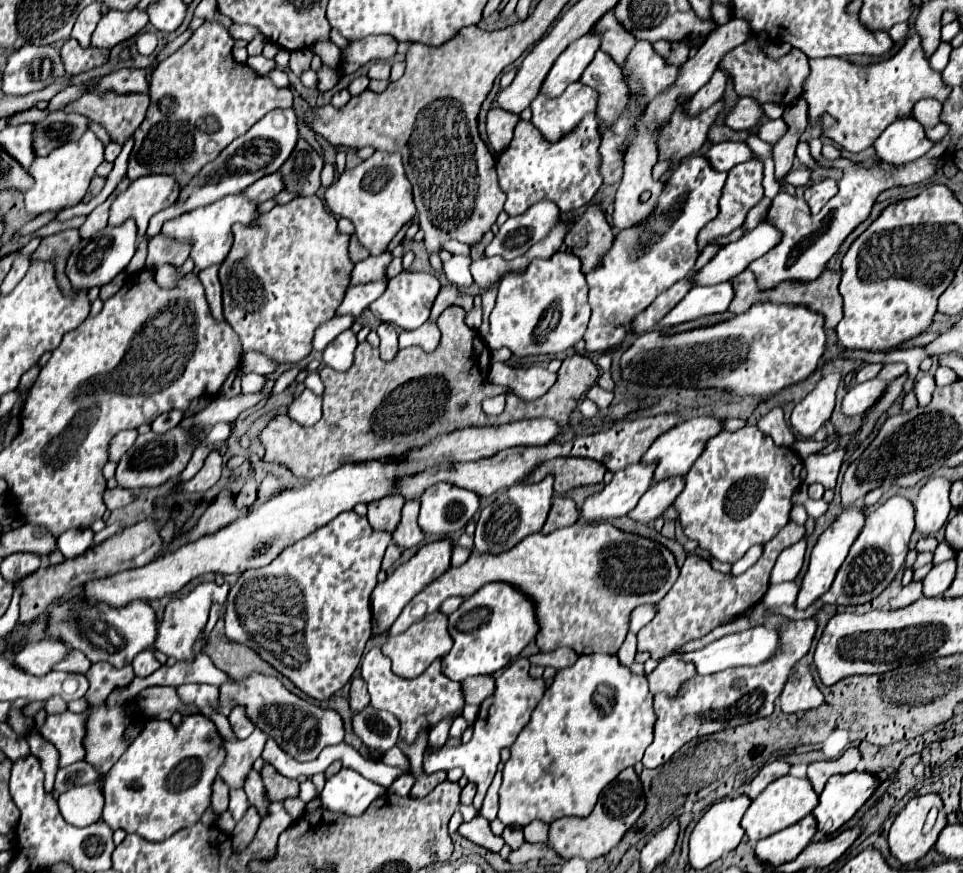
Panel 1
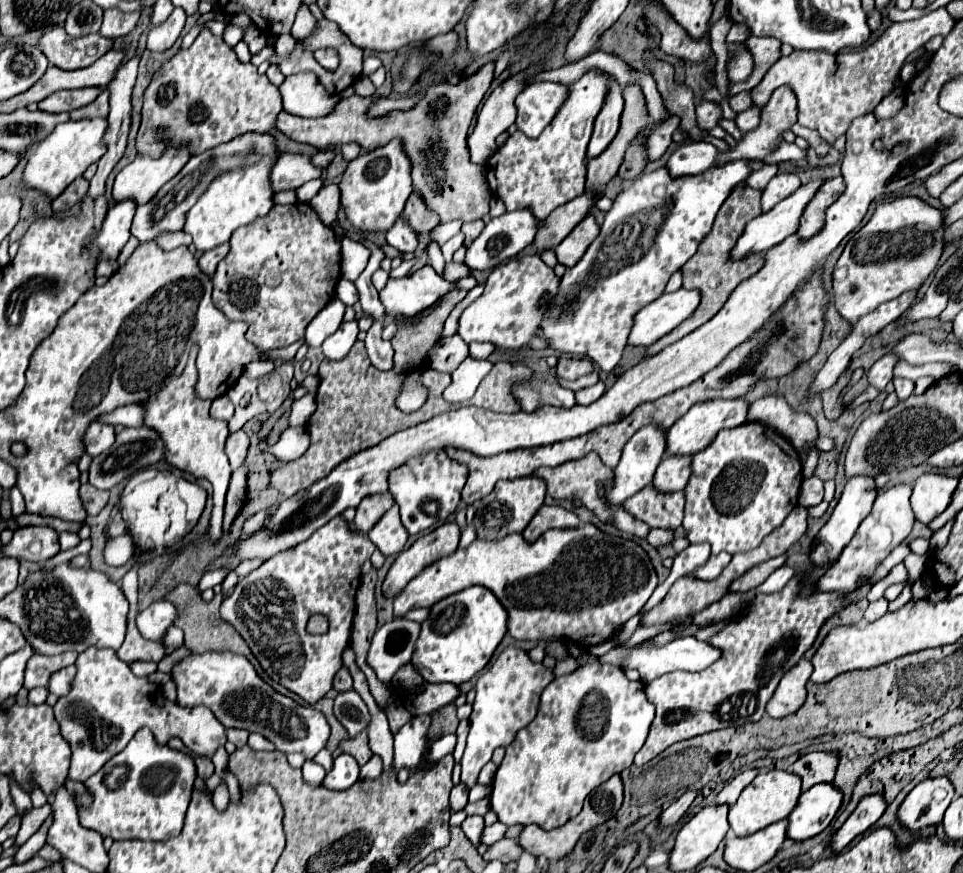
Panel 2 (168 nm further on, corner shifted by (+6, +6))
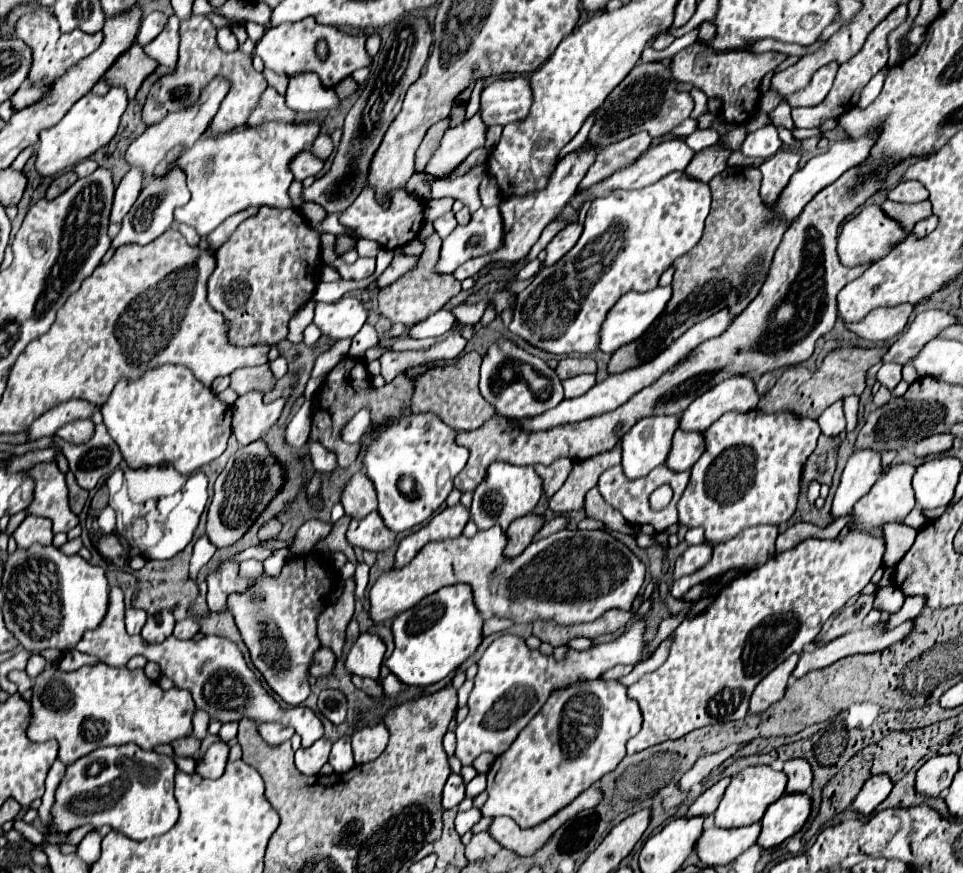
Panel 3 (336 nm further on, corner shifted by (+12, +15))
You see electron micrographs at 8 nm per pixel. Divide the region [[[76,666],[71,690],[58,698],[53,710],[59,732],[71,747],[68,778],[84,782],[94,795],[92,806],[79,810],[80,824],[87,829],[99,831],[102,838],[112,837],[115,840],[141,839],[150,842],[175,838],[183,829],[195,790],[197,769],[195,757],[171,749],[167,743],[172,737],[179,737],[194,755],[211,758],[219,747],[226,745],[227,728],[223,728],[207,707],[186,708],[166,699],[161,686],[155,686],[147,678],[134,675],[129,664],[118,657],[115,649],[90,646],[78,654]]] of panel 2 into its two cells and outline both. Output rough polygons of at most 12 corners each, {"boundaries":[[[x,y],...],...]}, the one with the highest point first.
{"boundaries":[[[117,650],[78,654],[53,706],[87,781],[140,728],[198,757],[226,745],[210,709],[169,701]],[[140,728],[84,781],[80,824],[163,841],[183,829],[195,757]]]}

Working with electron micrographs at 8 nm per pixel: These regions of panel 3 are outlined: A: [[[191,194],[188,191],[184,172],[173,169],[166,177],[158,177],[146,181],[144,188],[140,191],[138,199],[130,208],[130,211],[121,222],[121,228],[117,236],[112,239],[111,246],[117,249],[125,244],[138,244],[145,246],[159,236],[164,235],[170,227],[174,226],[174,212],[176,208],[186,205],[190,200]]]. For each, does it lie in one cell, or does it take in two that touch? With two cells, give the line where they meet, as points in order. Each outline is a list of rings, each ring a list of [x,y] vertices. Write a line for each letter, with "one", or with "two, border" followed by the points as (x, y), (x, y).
A: one

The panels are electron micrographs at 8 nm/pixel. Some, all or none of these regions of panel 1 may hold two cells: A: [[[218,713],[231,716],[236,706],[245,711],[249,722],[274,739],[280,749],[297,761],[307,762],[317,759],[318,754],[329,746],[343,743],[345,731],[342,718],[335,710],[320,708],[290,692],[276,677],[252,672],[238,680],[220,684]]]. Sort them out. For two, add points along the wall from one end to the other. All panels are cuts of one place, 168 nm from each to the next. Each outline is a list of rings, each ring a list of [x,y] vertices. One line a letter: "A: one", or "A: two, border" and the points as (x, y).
A: one

